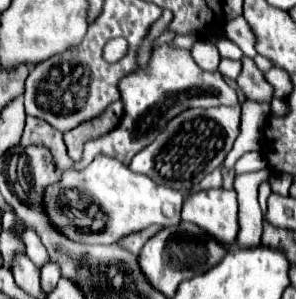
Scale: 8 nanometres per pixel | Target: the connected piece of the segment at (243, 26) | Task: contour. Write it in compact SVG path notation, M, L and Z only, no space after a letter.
M236 17L232 21L228 21L224 25L224 31L228 35L228 39L232 39L244 53L244 57L254 59L256 51L254 51L254 33L250 33L250 25L244 21L244 17Z

